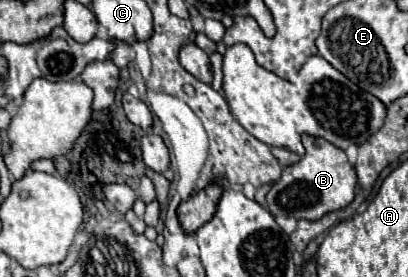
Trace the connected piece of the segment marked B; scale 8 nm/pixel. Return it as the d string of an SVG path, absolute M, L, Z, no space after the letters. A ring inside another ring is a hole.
M302 135L302 145L306 147L306 155L298 163L284 167L280 181L276 181L266 195L266 207L274 217L288 215L314 221L330 211L346 207L354 199L356 171L348 165L346 153L322 137Z

